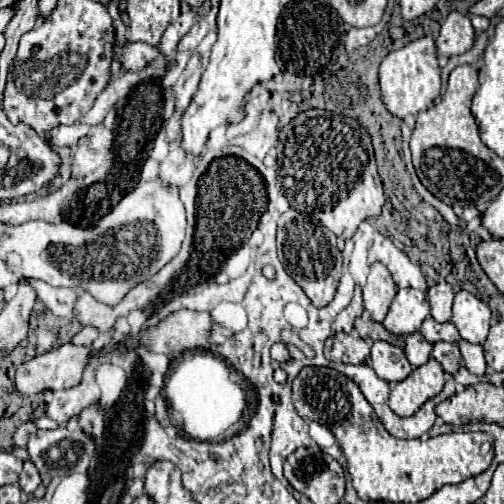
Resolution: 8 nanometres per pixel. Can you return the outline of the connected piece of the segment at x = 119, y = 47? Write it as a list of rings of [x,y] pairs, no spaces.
[[[124,42],[124,44],[116,44],[114,48],[114,58],[122,64],[124,70],[144,68],[156,56],[158,56],[158,50],[144,42]]]

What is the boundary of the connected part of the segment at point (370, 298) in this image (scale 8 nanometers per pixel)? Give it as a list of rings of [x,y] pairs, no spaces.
[[[374,262],[370,266],[370,274],[366,284],[362,286],[362,292],[364,292],[364,308],[368,310],[372,320],[382,322],[396,294],[396,284],[384,264]]]

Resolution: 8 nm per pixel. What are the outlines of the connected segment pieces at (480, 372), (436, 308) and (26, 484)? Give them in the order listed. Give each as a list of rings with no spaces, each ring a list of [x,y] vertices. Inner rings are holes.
[[[458,340],[458,348],[460,348],[460,354],[464,358],[464,366],[476,374],[476,376],[484,376],[486,372],[486,360],[484,360],[484,352],[482,352],[482,346],[480,344],[470,344],[466,340]]]
[[[438,282],[428,288],[426,298],[430,302],[432,318],[436,322],[448,322],[452,316],[452,300],[454,300],[454,290],[448,282]]]
[[[24,462],[24,468],[22,468],[20,478],[18,478],[18,486],[26,494],[32,494],[40,486],[40,476],[38,476],[38,470],[34,468],[32,462]]]

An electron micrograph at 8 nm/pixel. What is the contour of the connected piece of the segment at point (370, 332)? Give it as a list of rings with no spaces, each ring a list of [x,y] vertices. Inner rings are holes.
[[[356,318],[354,322],[356,332],[364,338],[364,340],[386,340],[390,344],[396,344],[396,336],[392,336],[384,324],[376,324],[372,320],[364,320],[364,318]]]

